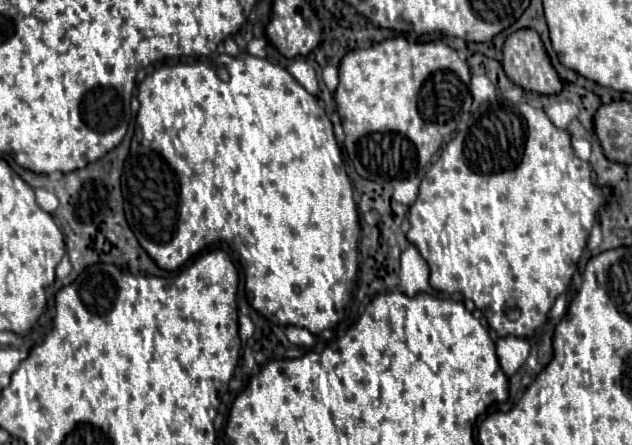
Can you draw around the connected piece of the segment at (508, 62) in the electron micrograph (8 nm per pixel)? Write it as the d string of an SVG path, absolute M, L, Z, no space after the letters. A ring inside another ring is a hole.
M519 29L515 33L511 33L507 39L505 39L505 45L503 45L503 69L507 73L507 77L521 85L525 91L537 91L537 93L543 93L543 95L555 95L563 89L563 81L559 79L557 71L553 69L545 49L543 49L543 43L541 43L541 37L535 29Z

